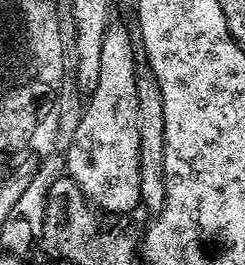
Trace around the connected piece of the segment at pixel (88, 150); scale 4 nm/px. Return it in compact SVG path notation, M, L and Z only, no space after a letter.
M109 25L101 42L100 77L96 90L85 103L83 116L64 155L64 168L69 179L77 182L83 196L99 211L112 216L122 216L141 203L137 63L127 32L120 26Z

